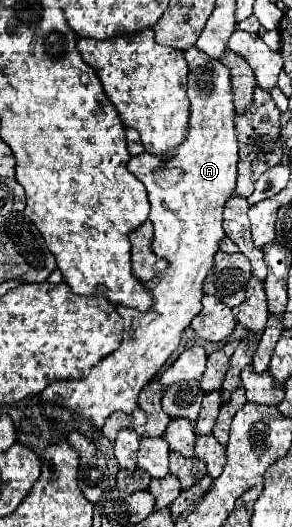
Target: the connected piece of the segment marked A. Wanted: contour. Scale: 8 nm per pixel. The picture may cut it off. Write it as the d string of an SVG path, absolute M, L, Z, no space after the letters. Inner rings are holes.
M195 45L191 49L185 49L185 59L189 63L189 89L187 97L191 101L191 125L189 125L189 135L183 145L177 149L171 149L161 155L133 155L131 161L127 163L127 169L145 185L149 203L151 203L151 213L149 219L155 227L153 231L153 253L157 257L169 259L167 271L159 273L151 281L145 283L155 295L155 301L149 311L139 313L135 309L127 307L117 307L123 319L123 341L117 351L101 359L87 379L79 381L57 381L51 383L41 395L39 401L49 401L57 403L69 411L79 413L85 417L91 425L97 429L103 427L105 419L115 413L133 413L137 409L137 395L139 391L157 375L157 371L163 367L163 363L169 359L169 355L179 347L181 333L183 329L193 321L193 317L201 309L201 297L203 297L203 279L207 277L209 269L213 267L213 255L219 251L219 241L225 237L225 231L221 227L223 223L223 205L235 191L235 175L237 175L237 135L235 135L235 103L233 103L233 89L231 89L231 79L229 79L229 69L217 61L207 57L207 53L199 51ZM173 169L181 169L181 175L173 175Z

